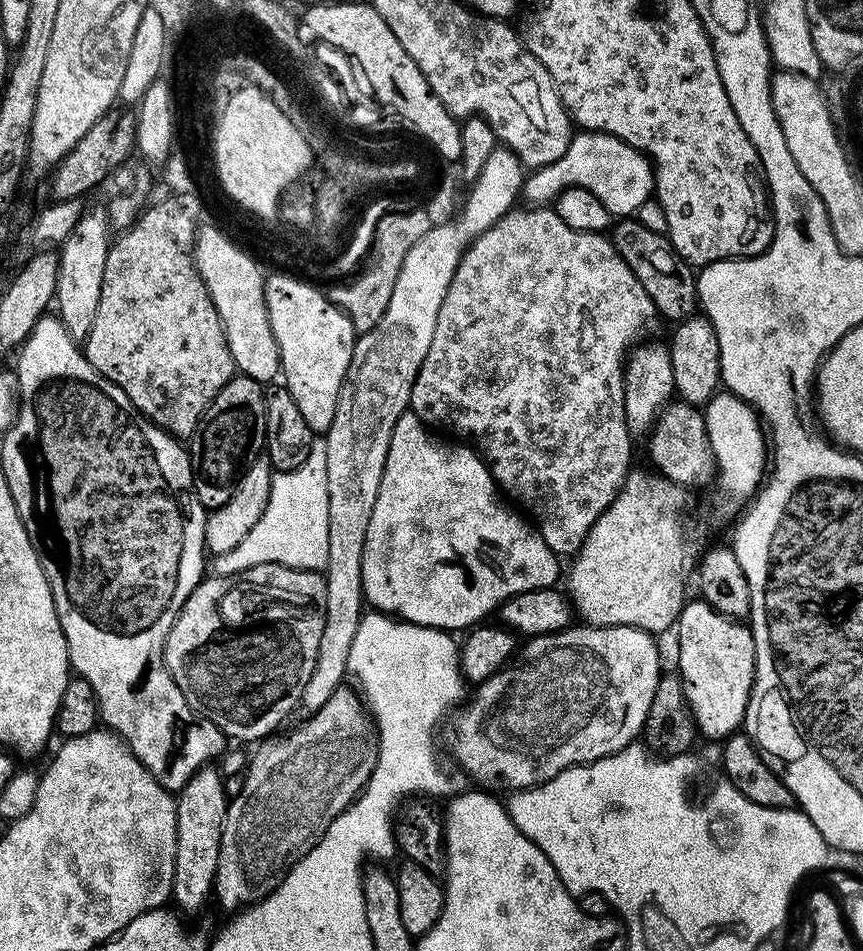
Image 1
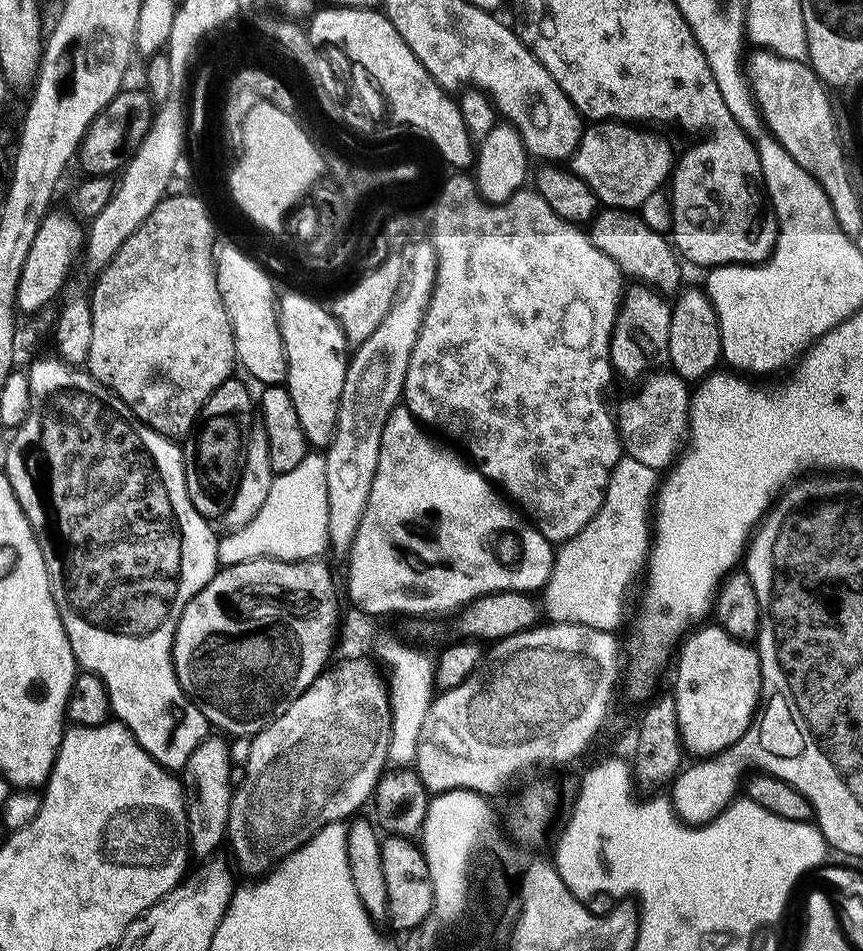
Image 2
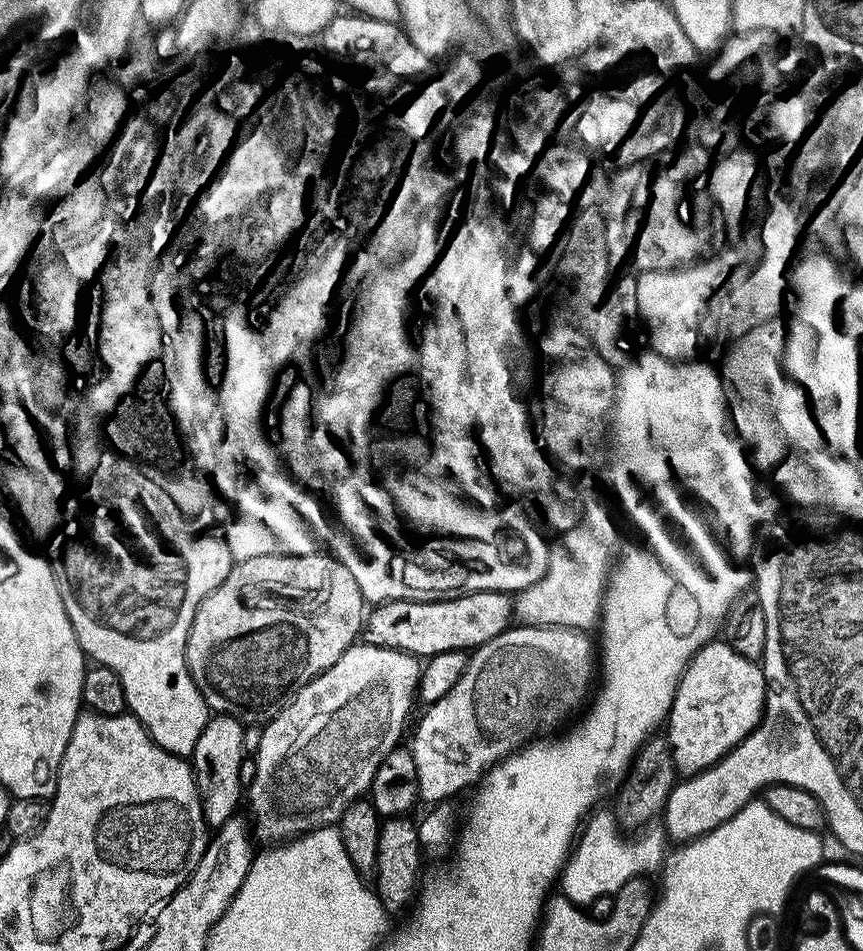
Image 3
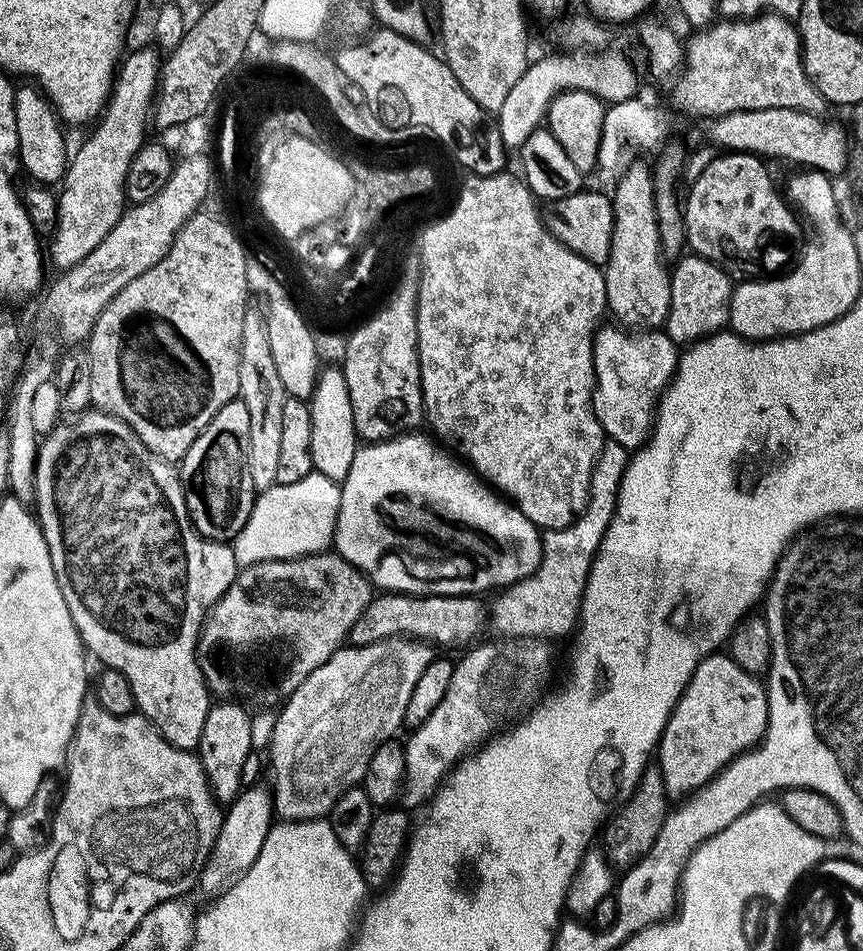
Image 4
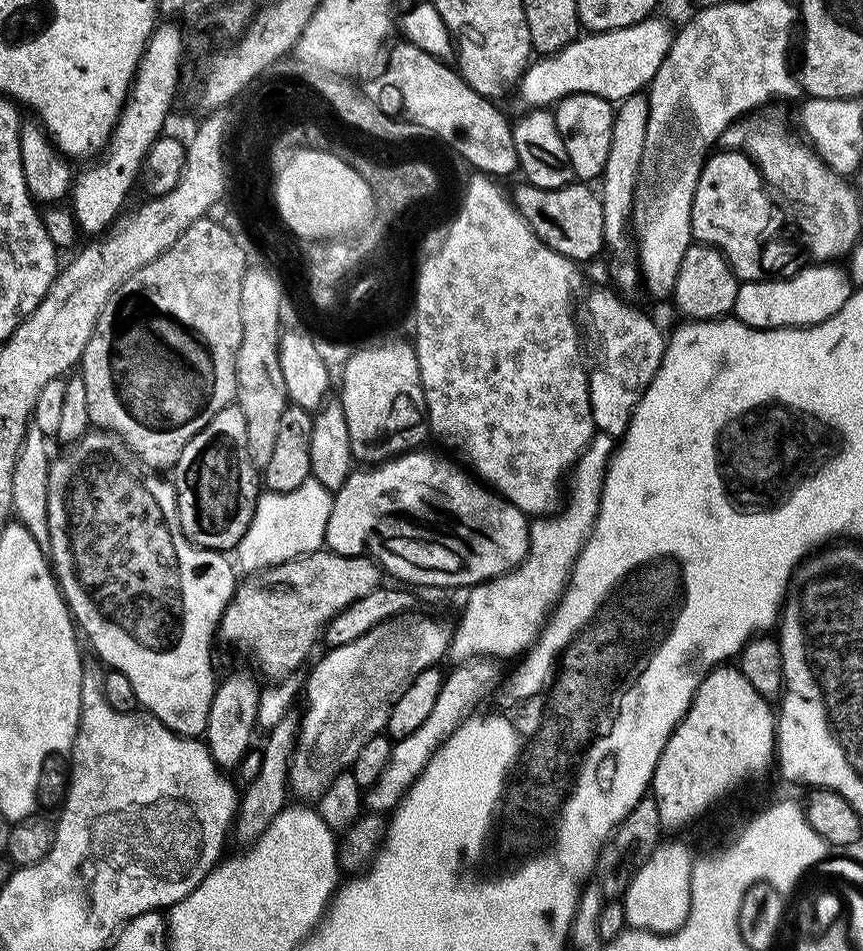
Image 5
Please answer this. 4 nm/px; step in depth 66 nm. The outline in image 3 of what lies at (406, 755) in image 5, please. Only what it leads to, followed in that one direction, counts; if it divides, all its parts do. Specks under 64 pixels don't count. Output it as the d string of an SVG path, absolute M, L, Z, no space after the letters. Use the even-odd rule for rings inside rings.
M509 626L498 638L490 638L490 642L475 649L450 694L427 705L424 717L416 724L410 747L414 766L418 766L416 785L420 800L428 806L451 801L451 796L458 795L463 788L479 785L499 760L519 752L551 728L567 725L567 720L577 715L576 708L583 709L589 703L598 676L598 652L590 636L587 631L572 628Z

